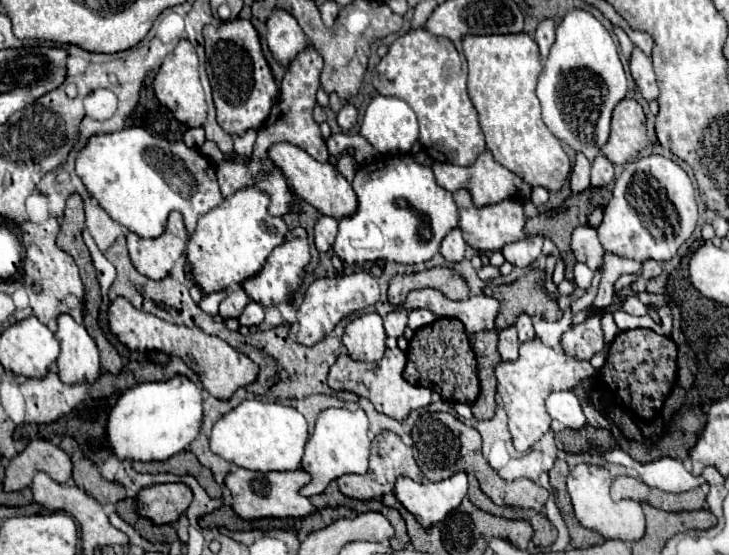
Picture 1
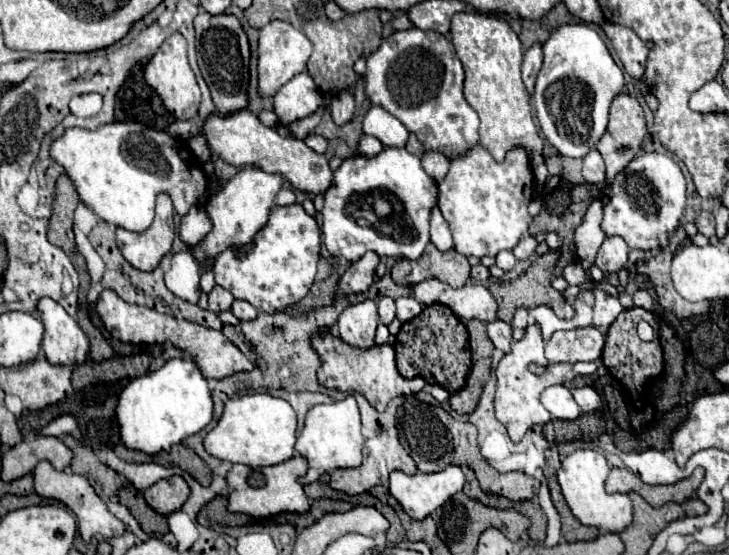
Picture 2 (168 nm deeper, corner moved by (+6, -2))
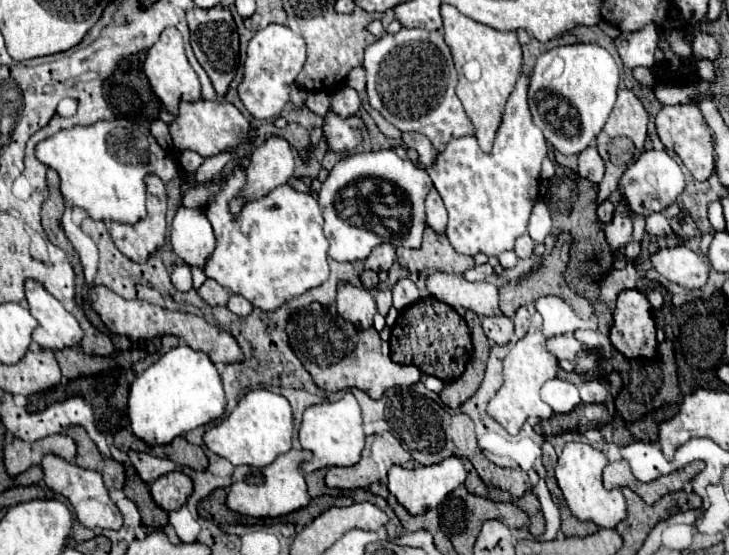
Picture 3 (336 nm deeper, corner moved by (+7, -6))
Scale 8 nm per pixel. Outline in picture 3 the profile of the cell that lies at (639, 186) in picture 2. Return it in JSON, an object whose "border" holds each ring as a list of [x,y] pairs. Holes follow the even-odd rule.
{"border":[[[643,151],[639,159],[627,167],[619,181],[619,195],[629,207],[631,215],[649,217],[651,213],[663,213],[669,205],[677,203],[677,197],[685,189],[685,177],[681,167],[665,151]]]}

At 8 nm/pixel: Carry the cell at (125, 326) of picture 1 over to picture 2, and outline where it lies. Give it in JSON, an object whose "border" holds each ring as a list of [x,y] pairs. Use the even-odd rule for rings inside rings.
{"border":[[[104,289],[100,293],[100,297],[96,301],[96,311],[112,337],[116,337],[124,343],[166,343],[166,341],[172,341],[178,349],[188,351],[188,355],[196,361],[196,365],[208,379],[224,379],[234,373],[254,369],[254,365],[248,361],[248,357],[230,339],[226,339],[220,331],[204,327],[204,325],[188,321],[188,319],[176,319],[172,315],[158,313],[150,307],[126,303],[110,289]]]}

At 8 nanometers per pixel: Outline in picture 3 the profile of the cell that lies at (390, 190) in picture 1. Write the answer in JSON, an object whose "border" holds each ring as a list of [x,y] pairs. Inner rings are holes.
{"border":[[[371,151],[371,153],[355,153],[337,161],[331,169],[327,181],[319,191],[319,205],[325,219],[325,237],[329,239],[327,255],[335,261],[363,261],[369,257],[371,249],[389,243],[393,247],[419,249],[421,235],[425,231],[425,197],[431,191],[431,177],[417,167],[411,159],[401,159],[395,151]]]}

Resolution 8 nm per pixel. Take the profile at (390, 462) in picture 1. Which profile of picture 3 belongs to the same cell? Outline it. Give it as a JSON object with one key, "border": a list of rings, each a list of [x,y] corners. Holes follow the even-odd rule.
{"border":[[[367,427],[365,438],[365,449],[361,455],[361,461],[353,467],[331,467],[325,475],[327,487],[337,487],[337,489],[367,489],[371,483],[387,483],[387,471],[391,465],[399,465],[405,469],[413,469],[415,461],[411,455],[401,447],[401,443],[395,439],[391,431],[381,432],[379,428],[371,429]]]}

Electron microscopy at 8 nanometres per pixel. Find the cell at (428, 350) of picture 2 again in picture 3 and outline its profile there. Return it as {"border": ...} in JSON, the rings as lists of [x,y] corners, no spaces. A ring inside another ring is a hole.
{"border":[[[427,297],[411,307],[407,307],[393,331],[391,331],[391,357],[399,365],[415,365],[425,375],[433,375],[441,379],[443,383],[451,383],[459,379],[465,371],[465,365],[469,361],[469,353],[473,351],[471,345],[471,333],[465,321],[459,317],[457,311],[453,311],[449,305]]]}

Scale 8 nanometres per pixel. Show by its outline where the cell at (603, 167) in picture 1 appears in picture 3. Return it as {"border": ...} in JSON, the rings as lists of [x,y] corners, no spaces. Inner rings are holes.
{"border":[[[587,147],[583,153],[579,153],[579,175],[593,181],[593,183],[601,183],[605,173],[603,167],[603,159],[599,157],[595,147]]]}

